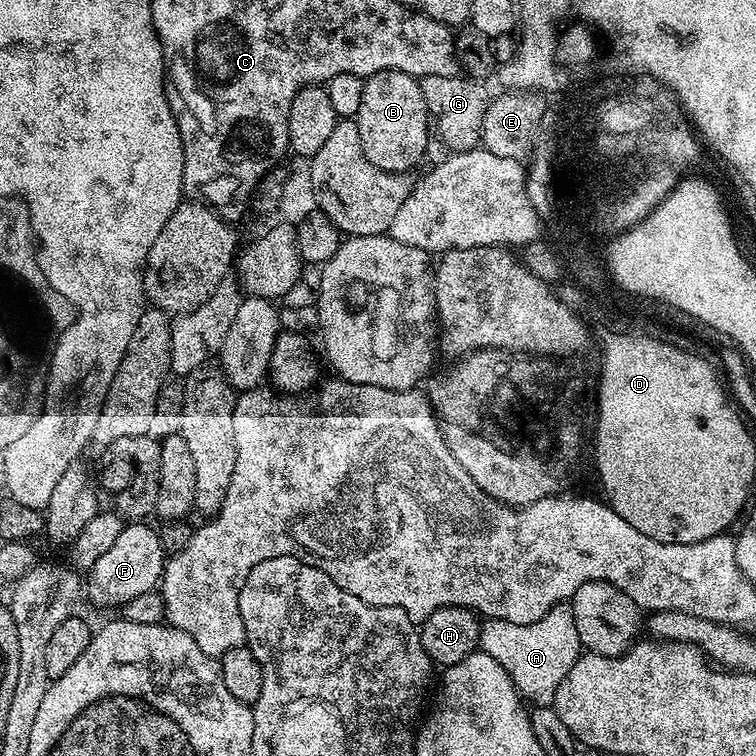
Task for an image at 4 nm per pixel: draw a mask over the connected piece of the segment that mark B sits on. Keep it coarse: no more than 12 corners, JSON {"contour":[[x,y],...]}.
{"contour":[[367,77],[354,119],[378,170],[424,160],[430,117],[417,77]]}

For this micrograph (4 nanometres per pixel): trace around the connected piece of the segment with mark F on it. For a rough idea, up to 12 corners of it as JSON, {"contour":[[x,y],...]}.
{"contour":[[125,523],[86,572],[86,596],[123,609],[161,583],[159,531]]}

